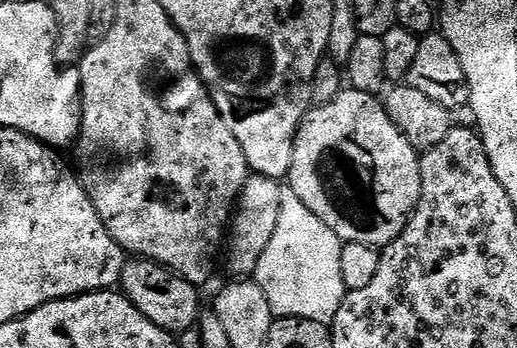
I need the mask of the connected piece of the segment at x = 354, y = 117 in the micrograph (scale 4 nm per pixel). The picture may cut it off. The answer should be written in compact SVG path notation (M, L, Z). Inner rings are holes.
M343 89L335 101L309 110L299 125L287 187L327 229L341 238L342 244L358 243L384 249L404 233L417 207L421 196L421 155L411 141L399 133L395 121L387 117L384 102L378 96Z

